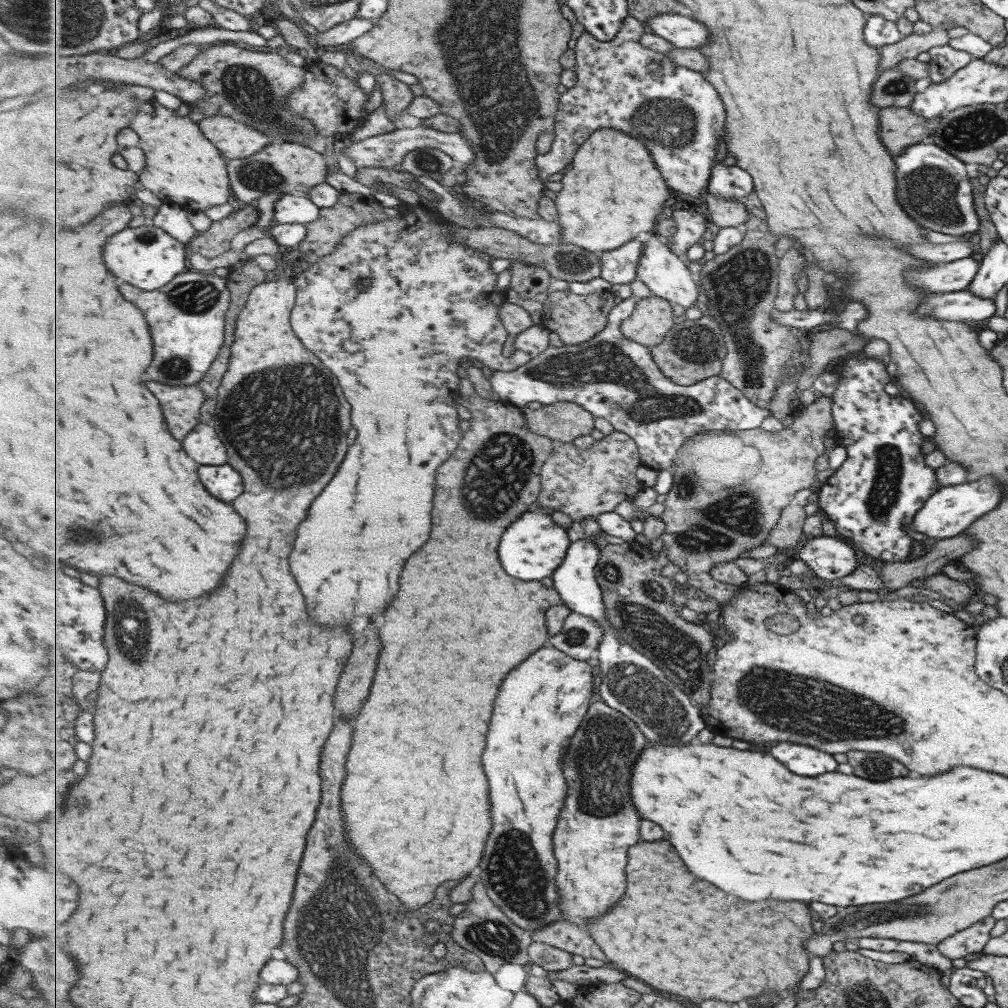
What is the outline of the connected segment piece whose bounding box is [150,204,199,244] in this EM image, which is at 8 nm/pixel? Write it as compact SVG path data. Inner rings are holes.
M165 204L160 206L151 218L151 224L163 228L171 236L188 244L199 231L191 224L188 211L180 206Z

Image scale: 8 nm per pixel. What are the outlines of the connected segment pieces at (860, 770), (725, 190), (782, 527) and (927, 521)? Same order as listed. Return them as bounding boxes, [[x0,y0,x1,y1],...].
[[845,750,909,780],[707,161,754,199],[766,502,808,550],[912,476,1003,539]]

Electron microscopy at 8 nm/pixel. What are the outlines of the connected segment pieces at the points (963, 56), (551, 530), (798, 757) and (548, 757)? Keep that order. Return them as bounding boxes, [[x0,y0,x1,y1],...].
[[927,45,973,83],[501,508,571,580],[773,742,837,776],[480,645,593,931]]

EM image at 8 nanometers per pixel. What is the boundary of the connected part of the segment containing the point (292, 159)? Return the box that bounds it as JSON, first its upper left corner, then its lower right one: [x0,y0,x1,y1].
[227,143,329,204]

